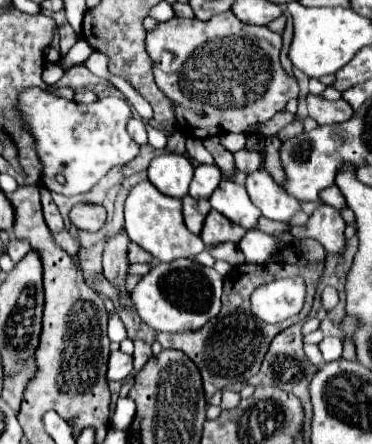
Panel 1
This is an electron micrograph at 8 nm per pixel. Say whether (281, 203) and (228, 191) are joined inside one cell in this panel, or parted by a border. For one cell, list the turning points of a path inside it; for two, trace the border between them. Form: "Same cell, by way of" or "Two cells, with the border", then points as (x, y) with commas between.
Two cells, with the border (245, 185), (249, 198), (252, 200), (252, 203), (261, 211), (261, 216)

